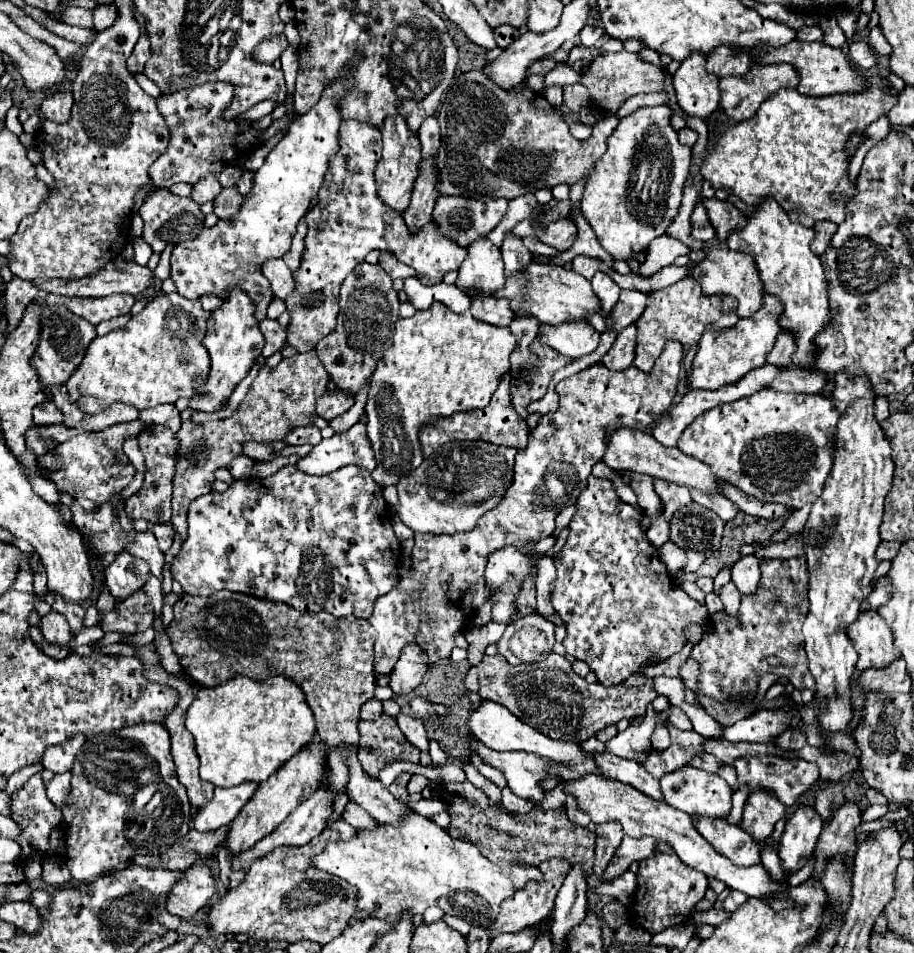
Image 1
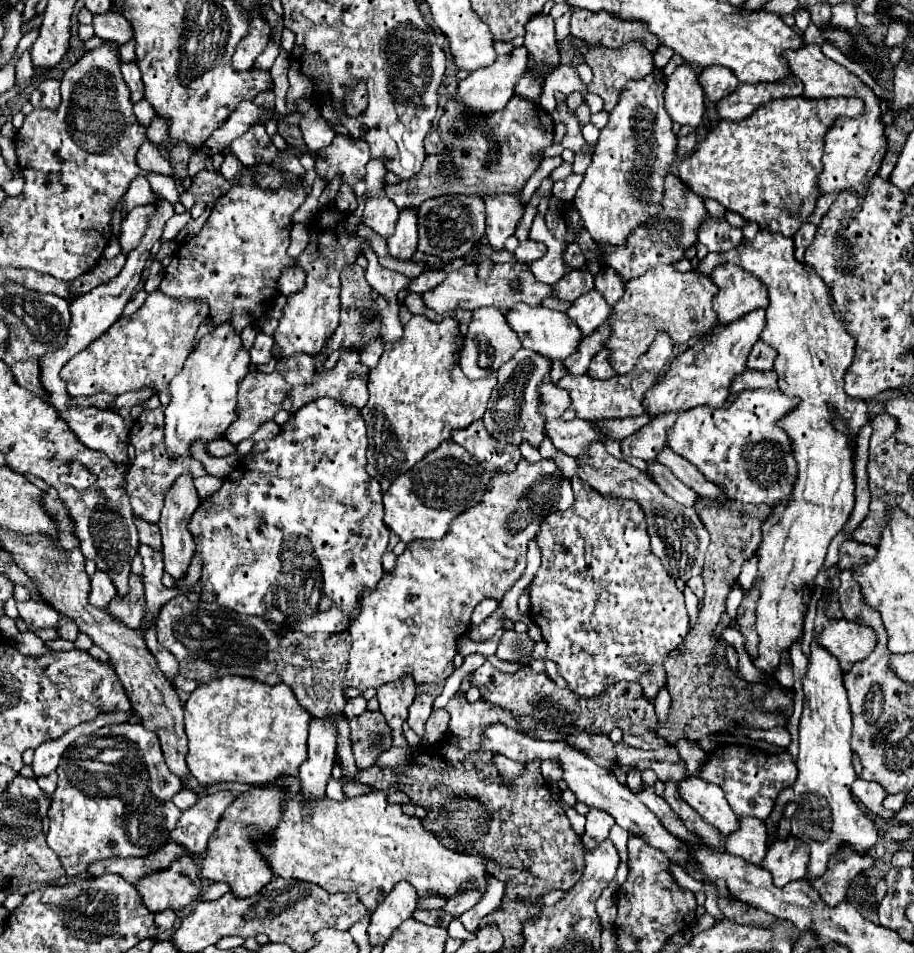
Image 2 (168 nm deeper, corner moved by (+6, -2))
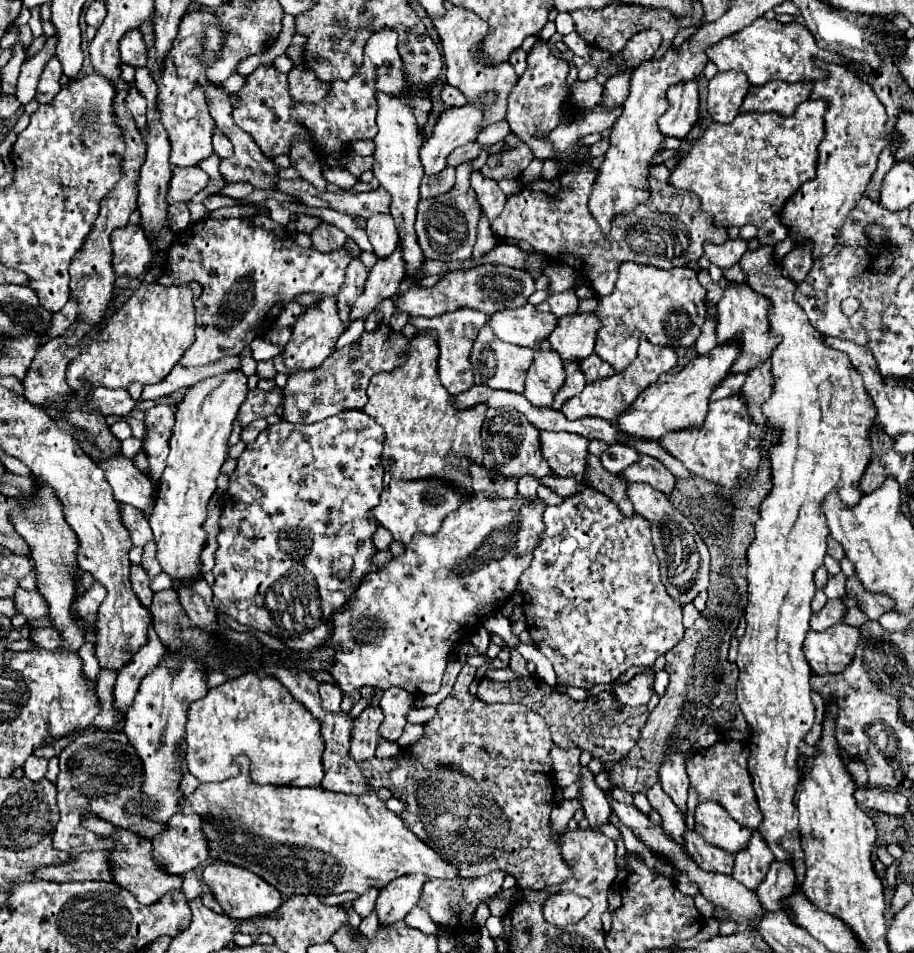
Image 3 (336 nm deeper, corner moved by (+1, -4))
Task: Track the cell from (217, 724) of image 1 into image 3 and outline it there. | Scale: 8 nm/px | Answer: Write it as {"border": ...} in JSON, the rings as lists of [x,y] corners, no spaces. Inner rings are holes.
{"border":[[[249,673],[241,679],[229,679],[223,685],[209,689],[207,695],[189,707],[187,719],[187,763],[189,771],[201,783],[215,783],[231,777],[231,763],[237,755],[247,755],[251,759],[251,781],[257,785],[297,785],[297,787],[317,787],[325,777],[323,769],[323,739],[319,719],[305,709],[303,703],[295,701],[293,695],[271,675]]]}

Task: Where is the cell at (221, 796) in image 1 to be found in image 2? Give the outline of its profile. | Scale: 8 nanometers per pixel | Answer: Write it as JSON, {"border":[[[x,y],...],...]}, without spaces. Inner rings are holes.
{"border":[[[216,791],[200,797],[190,809],[182,811],[176,829],[170,833],[170,839],[182,845],[192,855],[202,855],[206,851],[208,839],[214,833],[218,819],[224,809],[232,803],[230,791]]]}

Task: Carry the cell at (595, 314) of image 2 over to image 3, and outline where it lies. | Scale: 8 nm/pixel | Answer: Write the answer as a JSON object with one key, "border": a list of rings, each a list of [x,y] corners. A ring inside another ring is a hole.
{"border":[[[569,313],[559,319],[557,331],[549,337],[551,347],[561,359],[585,359],[595,351],[601,319],[595,313]]]}

